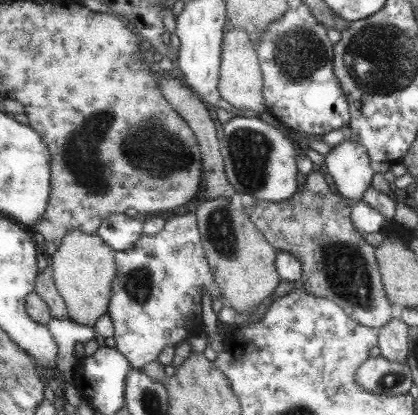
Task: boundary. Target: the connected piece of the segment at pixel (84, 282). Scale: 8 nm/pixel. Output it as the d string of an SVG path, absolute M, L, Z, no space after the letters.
M73 231L64 238L59 250L51 256L51 261L54 282L64 299L69 319L80 325L94 327L99 317L108 314L112 283L119 272L116 251L96 234Z

